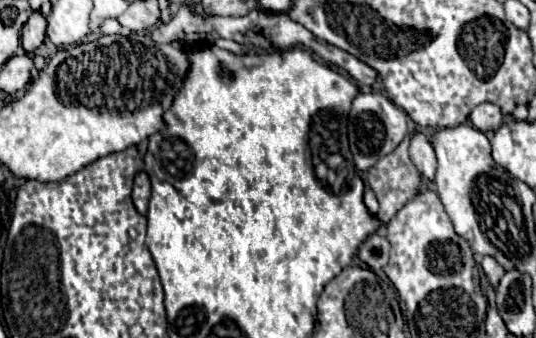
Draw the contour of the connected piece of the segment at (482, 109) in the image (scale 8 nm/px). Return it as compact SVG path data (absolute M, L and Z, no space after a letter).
M479 104L473 112L471 112L471 122L477 130L481 132L493 132L501 126L501 122L505 120L505 114L501 112L501 108L497 104Z

